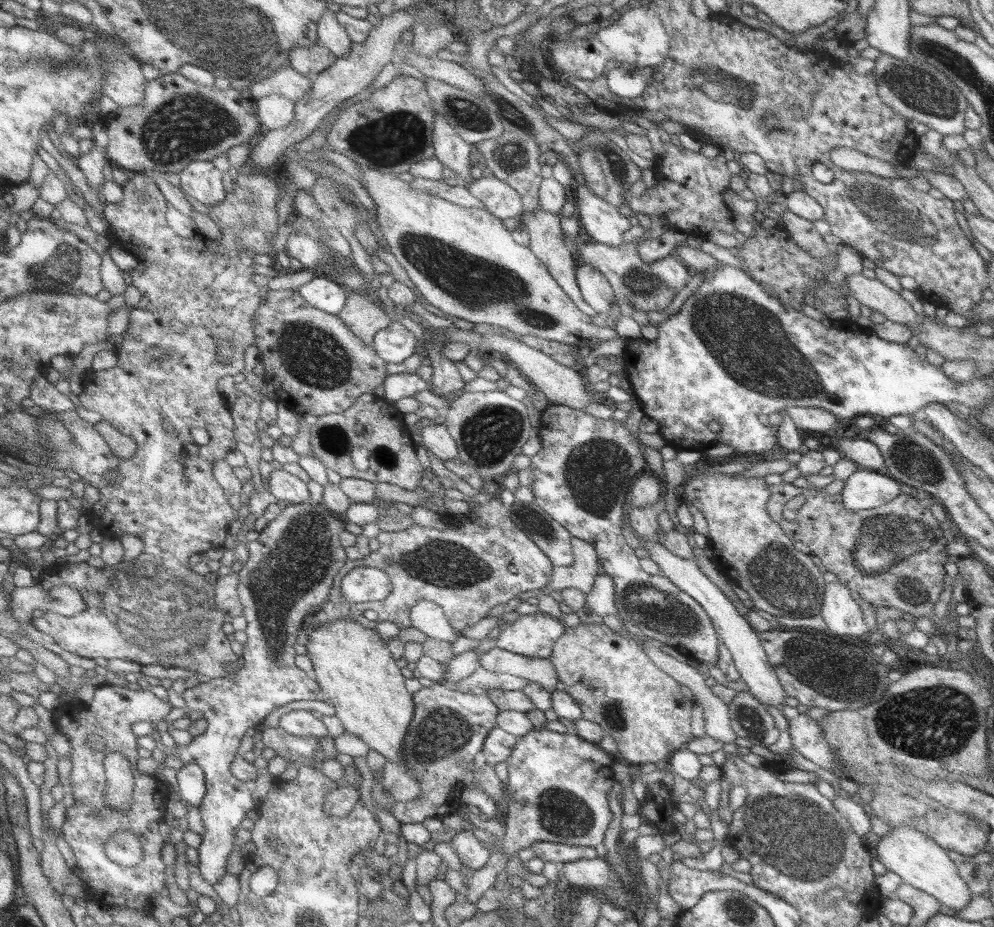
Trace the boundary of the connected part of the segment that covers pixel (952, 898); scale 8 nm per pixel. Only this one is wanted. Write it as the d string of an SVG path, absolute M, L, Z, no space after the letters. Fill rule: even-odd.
M892 826L892 833L880 837L878 844L874 846L880 862L887 870L898 874L904 884L909 884L930 896L936 898L941 906L960 911L968 907L968 902L973 899L969 886L960 876L957 864L951 860L948 850L936 844L923 832L912 830L907 826Z

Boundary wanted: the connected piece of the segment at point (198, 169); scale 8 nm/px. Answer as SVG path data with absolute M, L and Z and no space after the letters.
M196 161L178 175L183 191L209 208L220 207L228 199L224 172L212 161Z

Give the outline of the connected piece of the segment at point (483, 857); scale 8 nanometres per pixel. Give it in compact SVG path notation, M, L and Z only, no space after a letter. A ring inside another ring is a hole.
M464 829L454 836L450 842L460 860L465 862L471 870L476 870L486 866L491 856L491 847L483 842L472 833Z

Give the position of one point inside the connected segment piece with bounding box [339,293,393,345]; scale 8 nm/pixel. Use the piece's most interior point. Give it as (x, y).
(367, 318)

